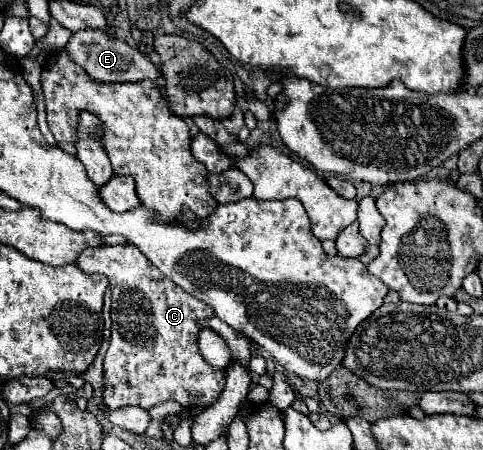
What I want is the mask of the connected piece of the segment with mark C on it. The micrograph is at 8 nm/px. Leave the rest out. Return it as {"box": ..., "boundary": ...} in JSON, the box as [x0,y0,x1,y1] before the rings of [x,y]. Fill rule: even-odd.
{"box":[76,245,224,409],"boundary":[[[102,245],[102,247],[88,247],[84,249],[76,265],[84,273],[104,273],[110,283],[112,291],[112,305],[110,317],[112,317],[112,337],[110,347],[104,359],[104,403],[108,407],[126,407],[126,405],[138,405],[144,409],[150,409],[152,405],[158,405],[162,401],[176,401],[184,407],[208,407],[216,403],[216,395],[224,389],[224,371],[216,371],[204,363],[198,347],[196,347],[196,335],[200,331],[198,319],[212,317],[212,309],[196,299],[194,295],[188,295],[186,291],[180,291],[176,283],[172,283],[168,277],[160,275],[140,251],[132,245]]]}

